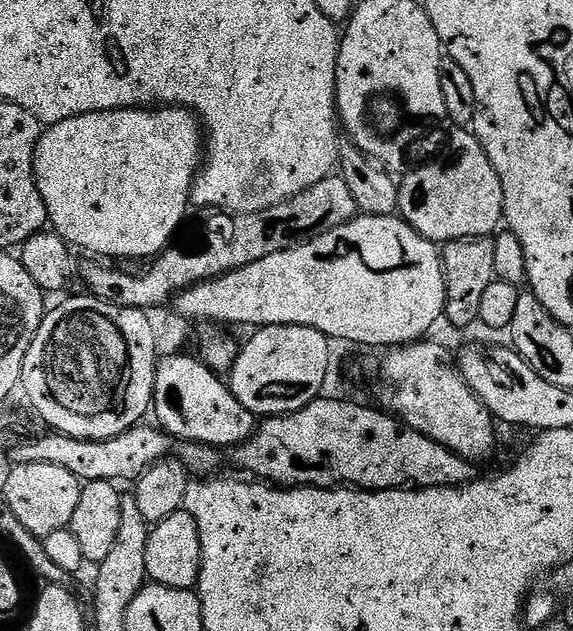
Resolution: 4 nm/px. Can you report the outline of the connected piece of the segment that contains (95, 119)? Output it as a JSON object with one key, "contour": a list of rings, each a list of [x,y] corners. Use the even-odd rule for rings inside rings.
{"contour":[[[168,106],[165,108],[139,108],[136,110],[105,110],[92,112],[84,116],[72,116],[68,120],[60,120],[54,126],[46,126],[38,147],[34,153],[34,175],[36,188],[40,188],[40,196],[48,208],[49,225],[53,233],[60,235],[65,242],[79,251],[87,250],[90,256],[97,256],[102,260],[118,258],[117,260],[150,260],[162,253],[171,245],[174,233],[186,214],[186,206],[191,205],[190,187],[194,185],[194,177],[204,162],[204,130],[200,119],[192,110],[181,106]]]}

